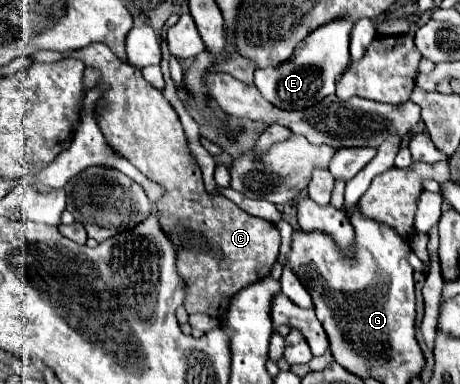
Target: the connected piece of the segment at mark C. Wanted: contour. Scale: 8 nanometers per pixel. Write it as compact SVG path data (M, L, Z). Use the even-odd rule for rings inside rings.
M103 43L67 53L67 57L77 57L101 71L101 81L109 83L109 91L103 95L107 109L99 117L99 127L107 143L165 191L155 207L161 231L177 251L177 273L187 285L183 303L187 313L191 315L193 307L205 305L205 309L197 311L215 319L221 313L221 319L225 319L231 297L243 287L261 281L271 271L281 245L279 229L271 221L245 213L227 197L205 191L201 169L187 145L175 109L161 91L143 79L137 67L111 55L111 49Z

